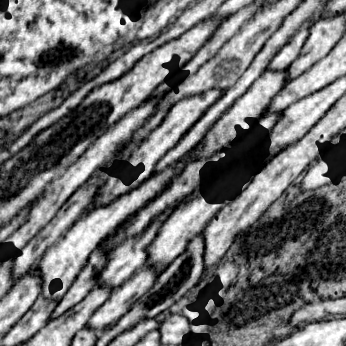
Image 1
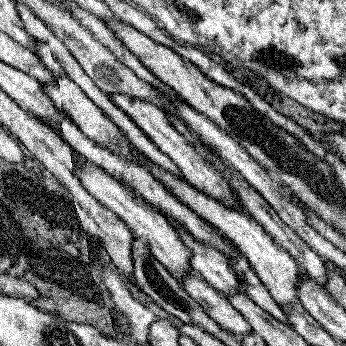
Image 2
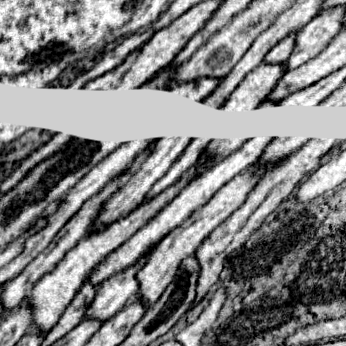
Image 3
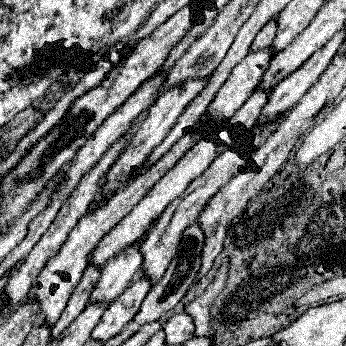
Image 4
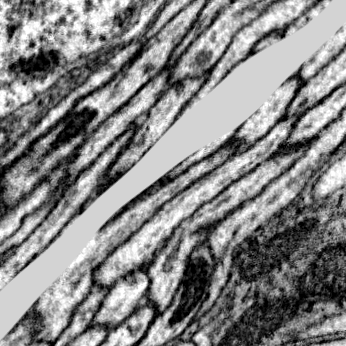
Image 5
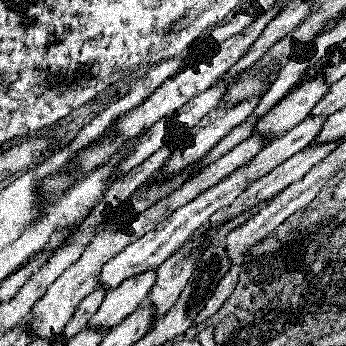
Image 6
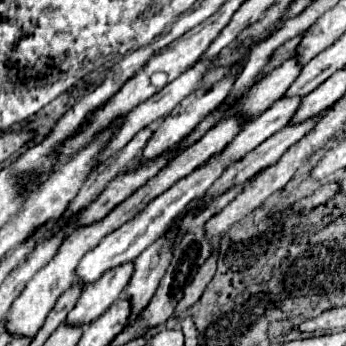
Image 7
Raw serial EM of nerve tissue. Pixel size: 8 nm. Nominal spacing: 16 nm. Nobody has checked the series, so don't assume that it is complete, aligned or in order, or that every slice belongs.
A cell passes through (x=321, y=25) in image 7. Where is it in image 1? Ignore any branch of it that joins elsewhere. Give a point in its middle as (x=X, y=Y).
(x=325, y=34)

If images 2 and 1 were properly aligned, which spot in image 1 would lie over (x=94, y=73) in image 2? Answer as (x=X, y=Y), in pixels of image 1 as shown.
(x=240, y=67)

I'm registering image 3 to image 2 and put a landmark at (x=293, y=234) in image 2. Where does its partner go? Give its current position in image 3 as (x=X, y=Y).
(x=35, y=260)

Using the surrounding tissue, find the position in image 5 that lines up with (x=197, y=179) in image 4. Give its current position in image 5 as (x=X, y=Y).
(x=208, y=202)

